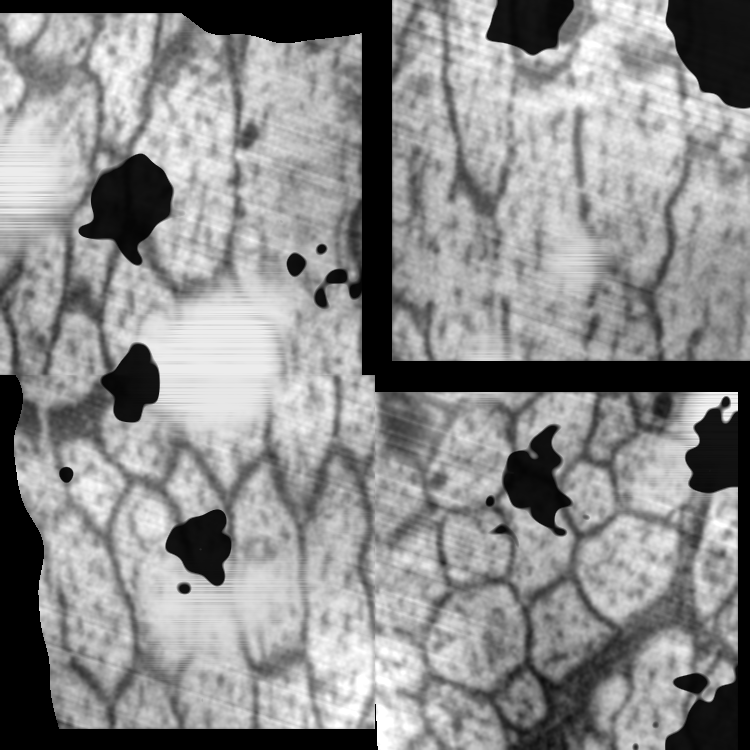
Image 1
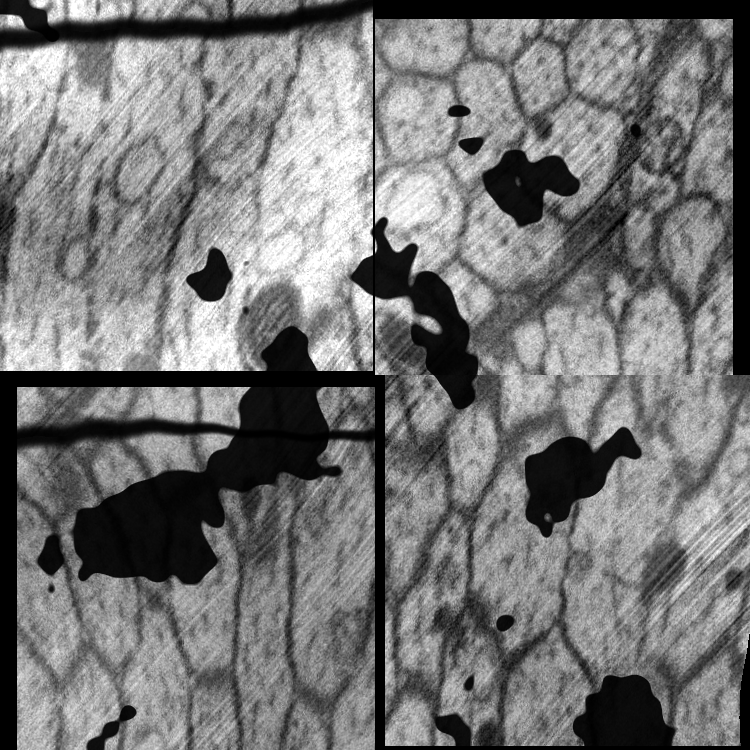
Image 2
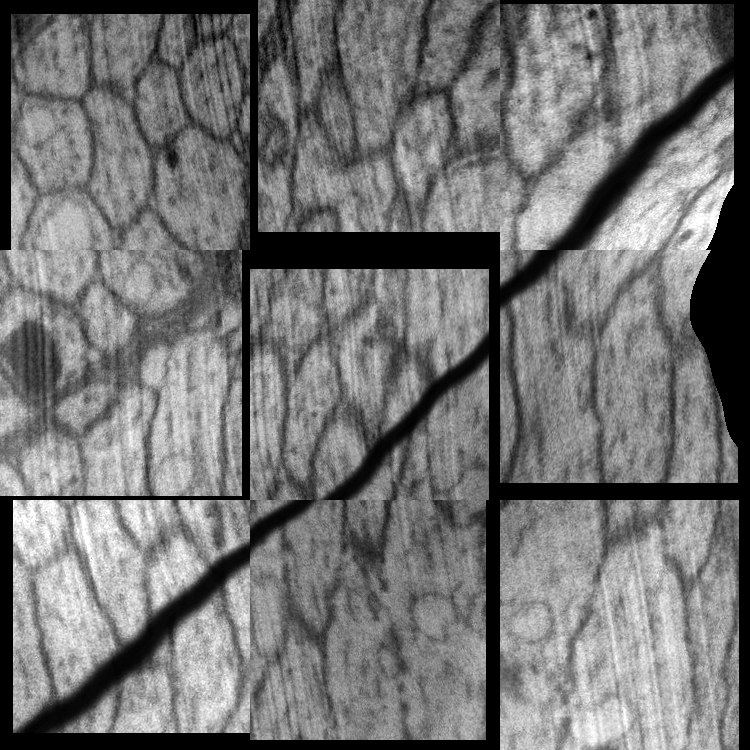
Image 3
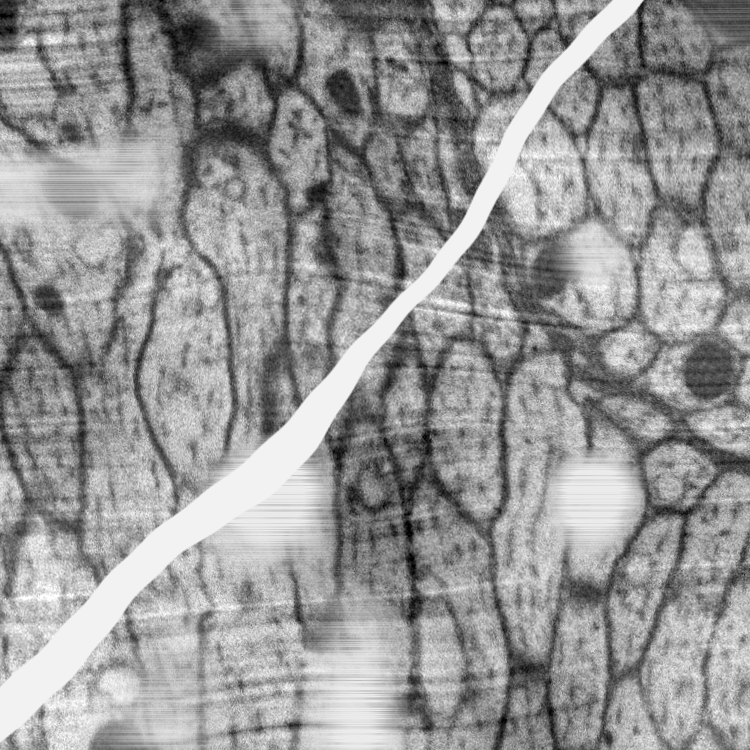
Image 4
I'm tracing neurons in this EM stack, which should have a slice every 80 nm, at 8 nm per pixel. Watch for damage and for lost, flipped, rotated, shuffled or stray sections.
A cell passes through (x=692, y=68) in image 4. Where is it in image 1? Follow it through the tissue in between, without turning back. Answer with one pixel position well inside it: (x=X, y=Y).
(x=475, y=462)

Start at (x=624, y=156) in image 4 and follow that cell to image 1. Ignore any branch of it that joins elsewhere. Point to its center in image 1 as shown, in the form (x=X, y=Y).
(x=546, y=540)

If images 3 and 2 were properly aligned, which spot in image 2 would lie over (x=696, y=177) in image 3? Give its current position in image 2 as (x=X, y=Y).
(x=749, y=540)

